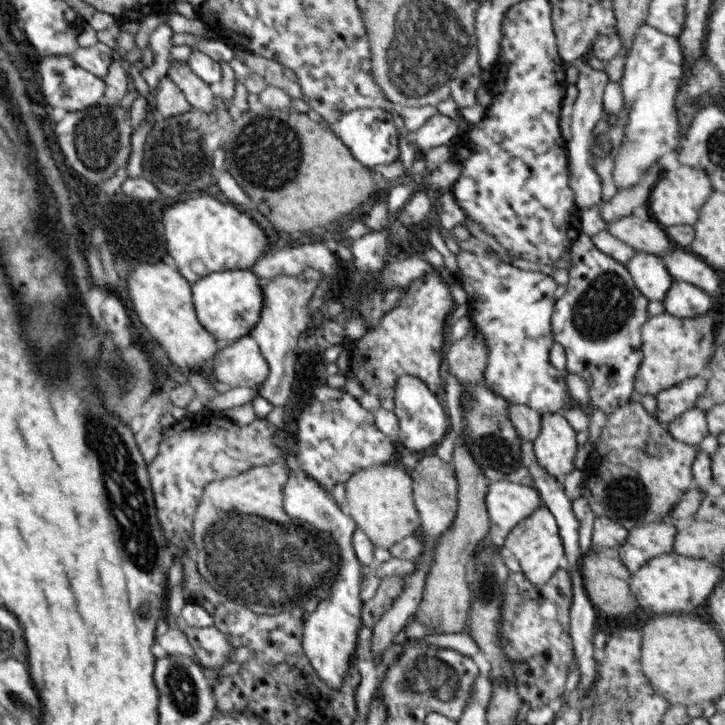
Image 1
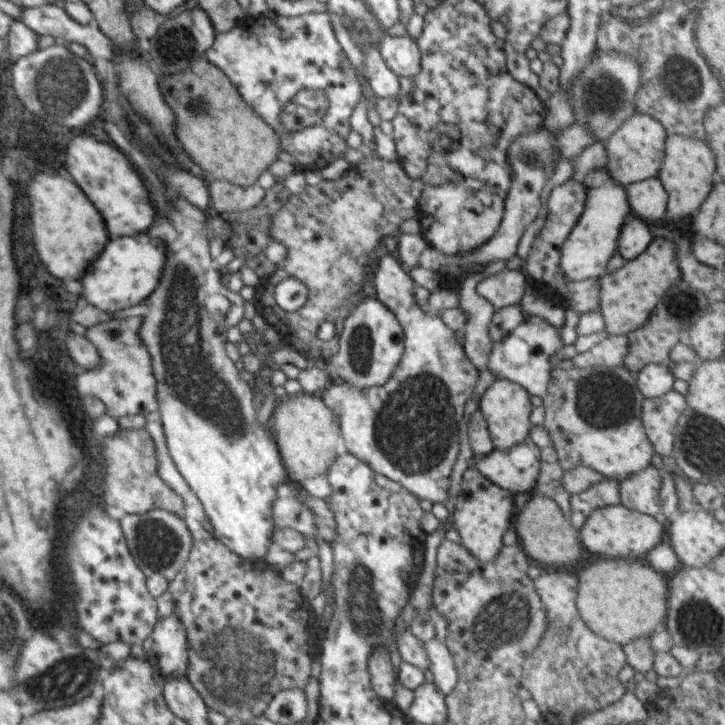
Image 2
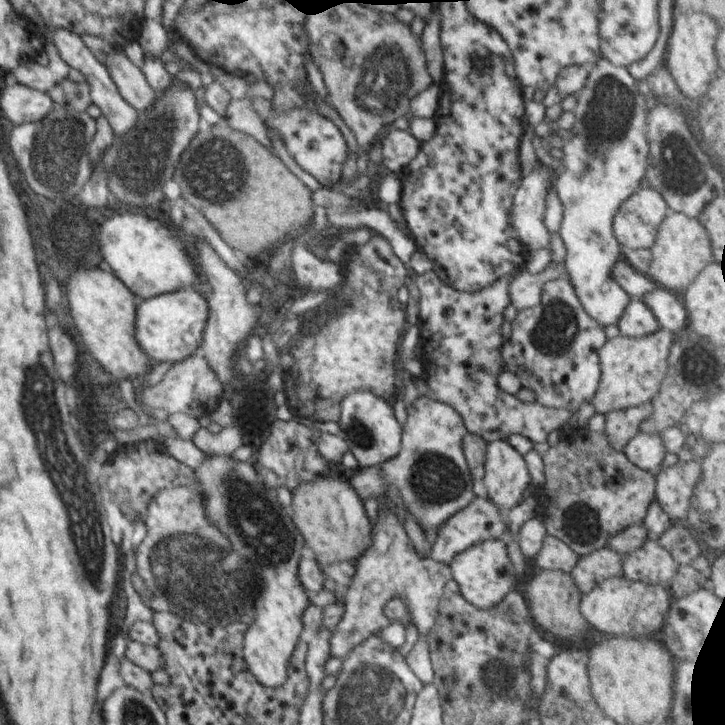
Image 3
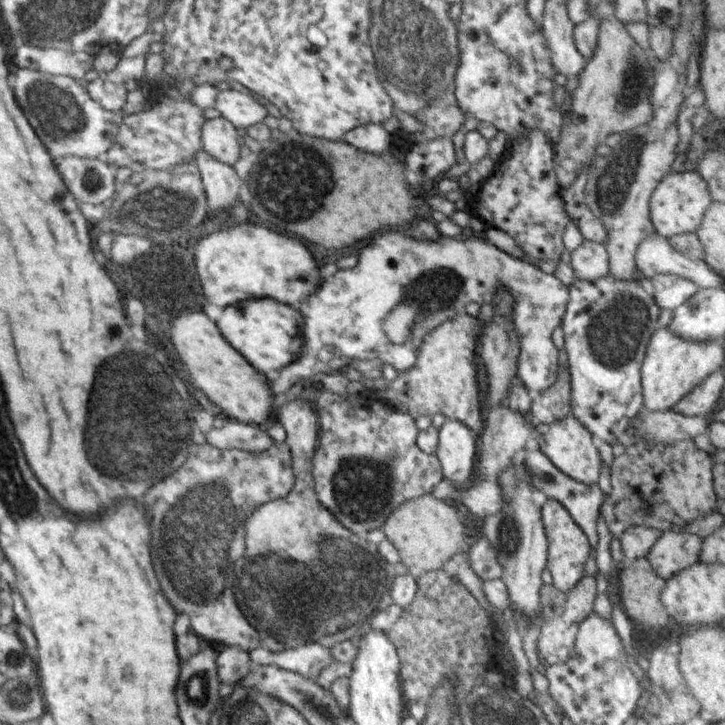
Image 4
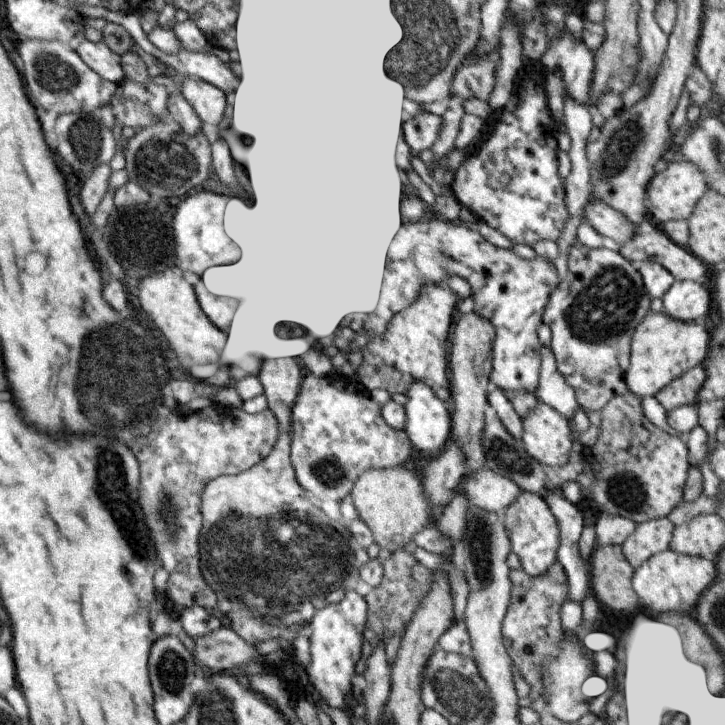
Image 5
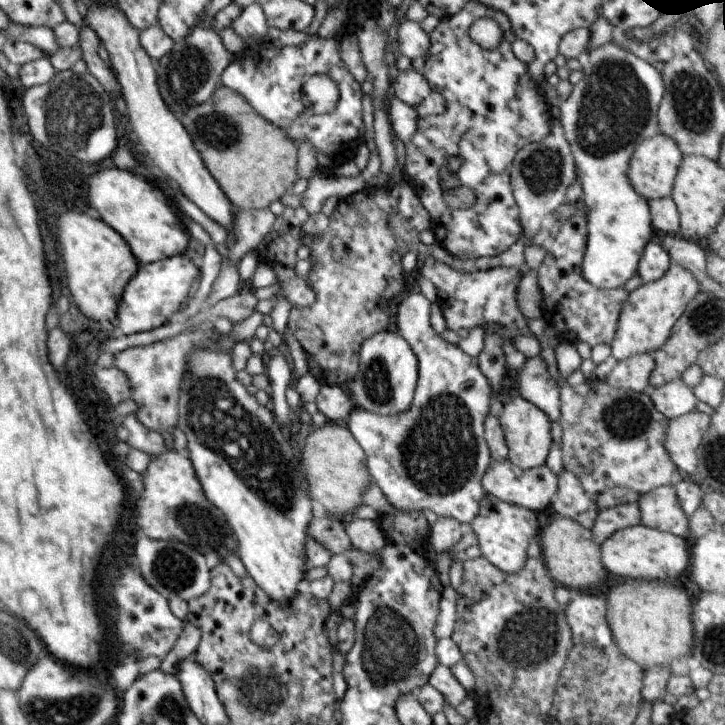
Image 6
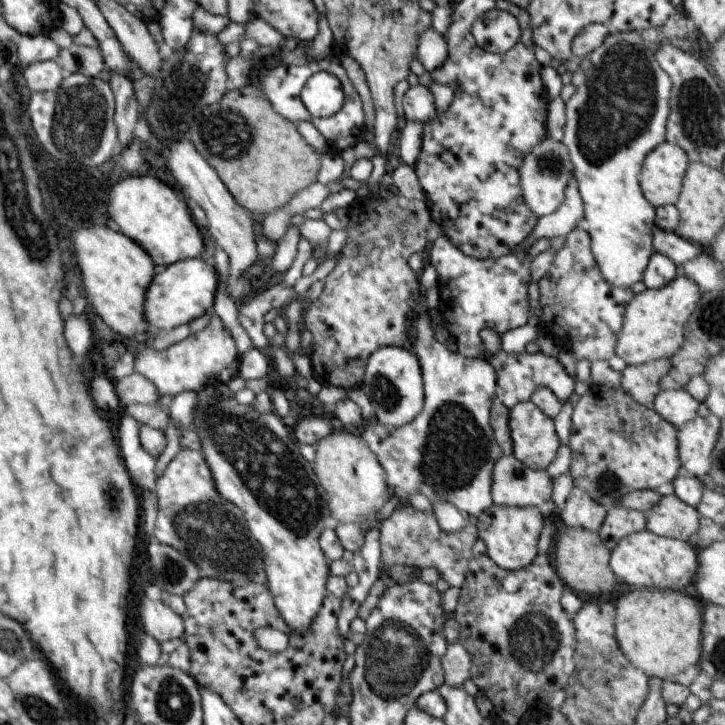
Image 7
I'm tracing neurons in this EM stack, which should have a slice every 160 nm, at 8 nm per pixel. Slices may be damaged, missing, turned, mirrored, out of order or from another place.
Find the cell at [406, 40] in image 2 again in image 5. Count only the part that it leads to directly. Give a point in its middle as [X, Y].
[421, 133]

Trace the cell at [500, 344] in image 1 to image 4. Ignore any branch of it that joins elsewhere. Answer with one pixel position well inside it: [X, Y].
[382, 309]

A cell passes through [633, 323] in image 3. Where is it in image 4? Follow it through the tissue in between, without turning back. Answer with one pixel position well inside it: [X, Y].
[711, 313]

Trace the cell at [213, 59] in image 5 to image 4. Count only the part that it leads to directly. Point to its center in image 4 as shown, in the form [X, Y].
[240, 109]

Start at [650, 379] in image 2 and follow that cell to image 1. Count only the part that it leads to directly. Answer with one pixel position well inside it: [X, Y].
[691, 428]

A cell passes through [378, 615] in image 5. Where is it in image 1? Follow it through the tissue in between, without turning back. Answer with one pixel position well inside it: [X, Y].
[391, 587]

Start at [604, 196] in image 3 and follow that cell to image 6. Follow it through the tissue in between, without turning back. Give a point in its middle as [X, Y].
[615, 107]

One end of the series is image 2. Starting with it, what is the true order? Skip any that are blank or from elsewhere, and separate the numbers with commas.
2, 6, 7, 3, 1, 5, 4

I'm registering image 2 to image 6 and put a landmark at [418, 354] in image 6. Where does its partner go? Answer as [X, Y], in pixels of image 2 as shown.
[406, 336]

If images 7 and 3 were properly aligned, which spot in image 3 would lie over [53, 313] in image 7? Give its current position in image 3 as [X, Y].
[24, 340]

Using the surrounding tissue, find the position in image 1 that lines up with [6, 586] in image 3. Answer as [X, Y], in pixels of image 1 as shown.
[50, 566]

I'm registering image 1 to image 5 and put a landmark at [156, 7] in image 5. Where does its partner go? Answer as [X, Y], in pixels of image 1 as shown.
[169, 14]

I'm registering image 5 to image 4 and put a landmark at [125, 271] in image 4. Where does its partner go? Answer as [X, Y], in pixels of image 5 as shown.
[120, 236]

